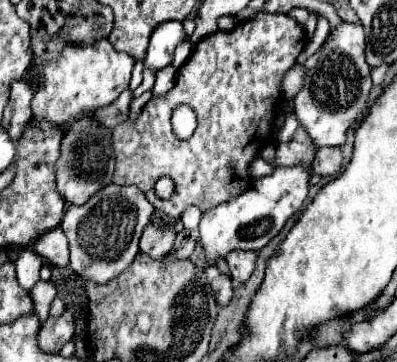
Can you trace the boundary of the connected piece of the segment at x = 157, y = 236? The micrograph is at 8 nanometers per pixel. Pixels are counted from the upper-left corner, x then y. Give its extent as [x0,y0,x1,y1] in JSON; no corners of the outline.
[139,223,177,259]

